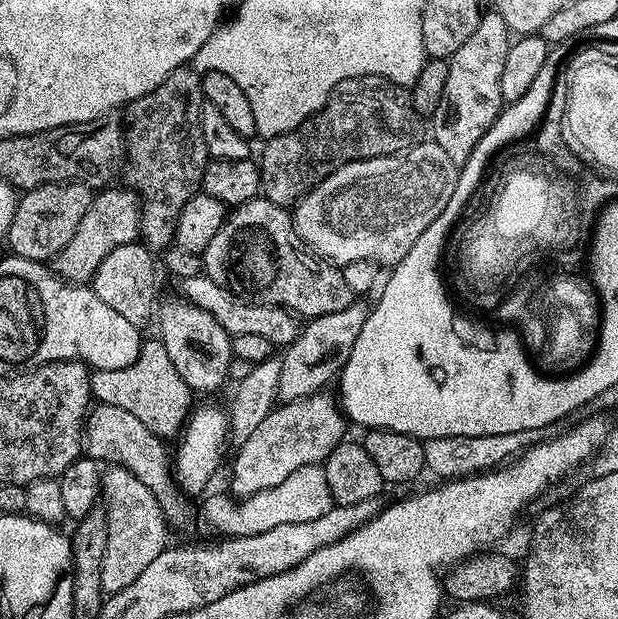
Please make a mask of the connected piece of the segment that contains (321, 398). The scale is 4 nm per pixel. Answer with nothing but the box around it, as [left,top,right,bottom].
[230,392,348,498]

